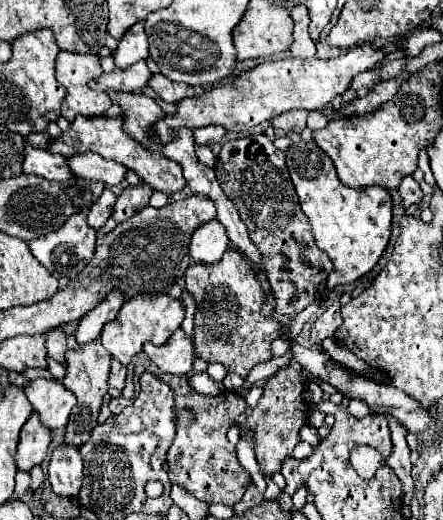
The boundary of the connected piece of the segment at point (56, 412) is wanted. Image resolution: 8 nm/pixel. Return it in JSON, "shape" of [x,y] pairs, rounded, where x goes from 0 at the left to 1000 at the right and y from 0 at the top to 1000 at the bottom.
{"shape":[[[88,725],[56,740],[56,760],[74,787],[88,794],[97,817],[129,825],[151,817],[156,794],[169,783],[169,760],[129,729]]]}

